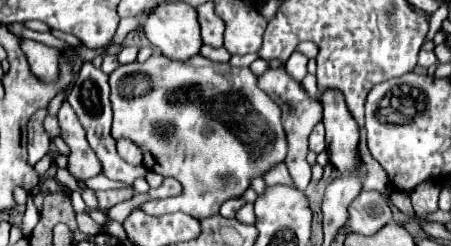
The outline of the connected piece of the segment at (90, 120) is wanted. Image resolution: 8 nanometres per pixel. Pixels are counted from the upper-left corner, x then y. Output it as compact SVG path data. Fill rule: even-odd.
M86 61L78 73L78 77L74 79L74 85L68 93L68 101L72 105L72 109L76 111L82 127L86 129L86 137L90 147L94 149L94 153L98 155L98 159L102 161L104 167L104 175L108 179L114 181L124 181L124 183L132 183L136 177L144 177L148 173L148 169L144 169L144 165L133 166L128 165L118 153L116 153L116 141L110 135L110 125L112 125L112 107L108 101L108 75L102 73L102 69L96 69L90 61Z

